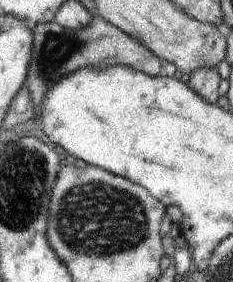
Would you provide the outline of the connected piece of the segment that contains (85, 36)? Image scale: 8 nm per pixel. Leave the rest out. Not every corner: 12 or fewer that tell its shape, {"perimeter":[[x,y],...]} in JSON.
{"perimeter":[[102,17],[36,24],[24,86],[45,91],[87,67],[157,76],[162,61]]}

